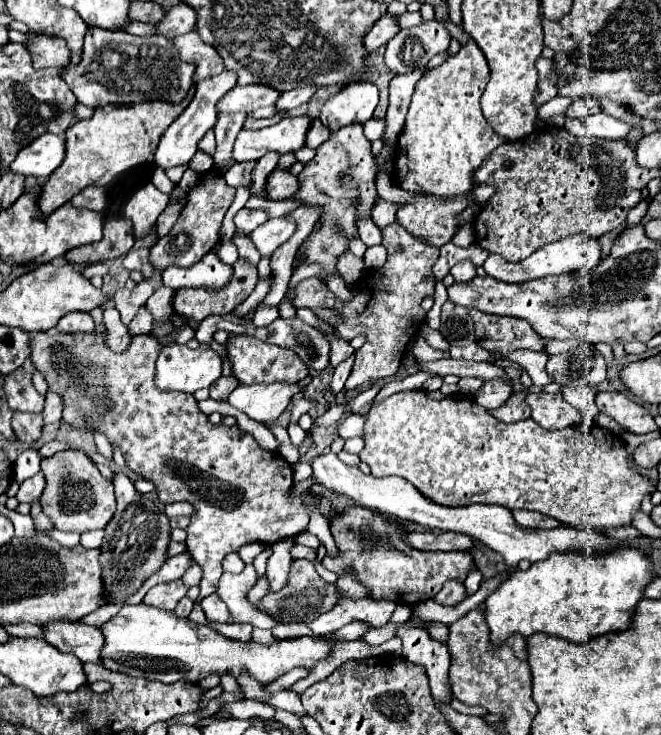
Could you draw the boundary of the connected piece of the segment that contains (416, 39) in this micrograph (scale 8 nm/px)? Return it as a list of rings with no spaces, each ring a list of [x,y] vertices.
[[[424,21],[398,31],[386,45],[386,65],[394,73],[410,73],[424,67],[450,45],[450,33],[438,21]]]

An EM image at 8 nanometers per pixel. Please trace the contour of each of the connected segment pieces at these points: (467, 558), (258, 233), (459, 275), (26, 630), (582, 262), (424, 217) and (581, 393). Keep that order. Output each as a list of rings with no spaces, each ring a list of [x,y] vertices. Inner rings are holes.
[[[350,507],[342,515],[330,521],[332,535],[340,549],[338,557],[324,557],[322,565],[338,575],[344,575],[346,567],[354,567],[358,581],[362,581],[372,599],[400,601],[400,605],[414,605],[432,599],[446,581],[464,581],[470,569],[476,569],[470,551],[416,551],[402,541],[404,529],[374,513],[366,507]]]
[[[278,217],[270,219],[266,225],[260,225],[252,233],[252,239],[262,255],[272,255],[274,249],[280,247],[284,241],[288,241],[294,231],[296,231],[296,221],[292,217]]]
[[[460,261],[460,263],[456,263],[452,267],[450,275],[454,277],[456,283],[466,283],[466,281],[470,281],[470,279],[476,277],[476,265],[472,261]]]
[[[18,623],[18,625],[4,625],[4,629],[12,637],[42,637],[42,629],[32,623]]]
[[[570,235],[564,237],[562,241],[544,245],[542,249],[538,249],[536,253],[532,253],[528,259],[518,261],[518,263],[508,263],[502,255],[490,255],[486,259],[486,263],[482,265],[484,271],[504,283],[526,283],[532,279],[540,279],[546,275],[564,275],[564,273],[572,273],[578,269],[588,269],[600,263],[600,243],[596,239],[590,239],[586,235]]]
[[[470,41],[458,55],[446,59],[440,67],[430,69],[418,81],[412,95],[412,103],[406,115],[402,133],[394,153],[394,183],[408,191],[422,195],[412,203],[400,205],[396,221],[414,237],[426,245],[442,247],[458,229],[458,215],[476,205],[472,199],[474,173],[490,159],[490,153],[506,143],[506,137],[498,137],[480,109],[480,97],[490,79],[490,69],[480,47]]]
[[[564,385],[562,387],[562,395],[570,397],[568,403],[572,407],[576,407],[586,421],[592,421],[600,413],[596,403],[594,403],[596,391],[592,387],[568,387],[568,385]]]

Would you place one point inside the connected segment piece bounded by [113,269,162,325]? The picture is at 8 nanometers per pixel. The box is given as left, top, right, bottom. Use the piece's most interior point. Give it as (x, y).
(128, 302)

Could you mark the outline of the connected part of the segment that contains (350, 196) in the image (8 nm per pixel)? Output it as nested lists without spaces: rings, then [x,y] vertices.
[[[362,125],[342,127],[316,149],[316,157],[310,163],[306,163],[304,171],[298,175],[300,189],[294,195],[294,199],[304,201],[304,205],[324,207],[322,227],[314,231],[300,247],[300,251],[306,253],[304,263],[318,263],[328,273],[336,273],[336,259],[348,251],[348,239],[358,235],[356,215],[370,217],[370,209],[376,203],[376,171],[378,163],[370,151],[370,141],[362,133]]]

